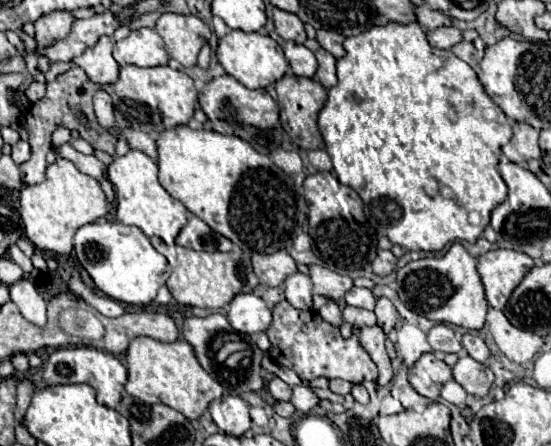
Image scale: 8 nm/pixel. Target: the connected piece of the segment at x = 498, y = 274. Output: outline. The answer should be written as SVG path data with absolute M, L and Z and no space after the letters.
M490 250L482 254L478 258L478 274L490 306L502 310L512 290L522 282L532 266L534 260L516 250Z

